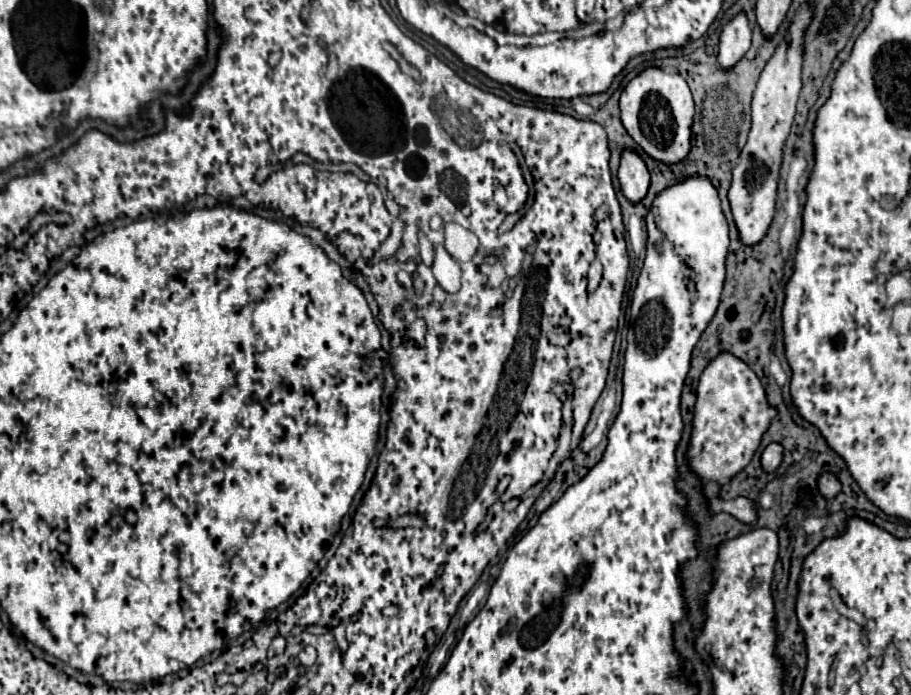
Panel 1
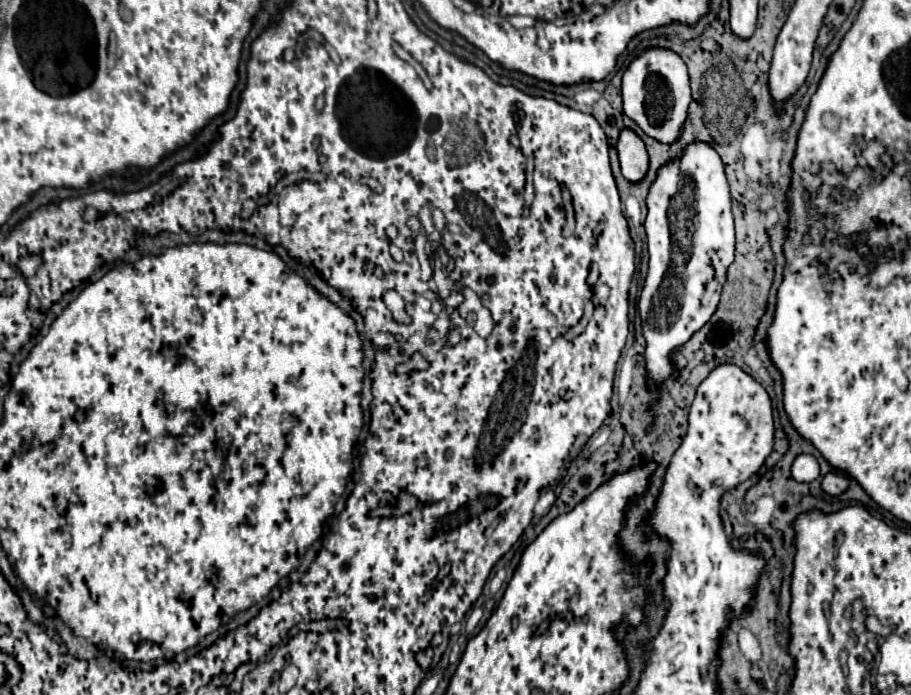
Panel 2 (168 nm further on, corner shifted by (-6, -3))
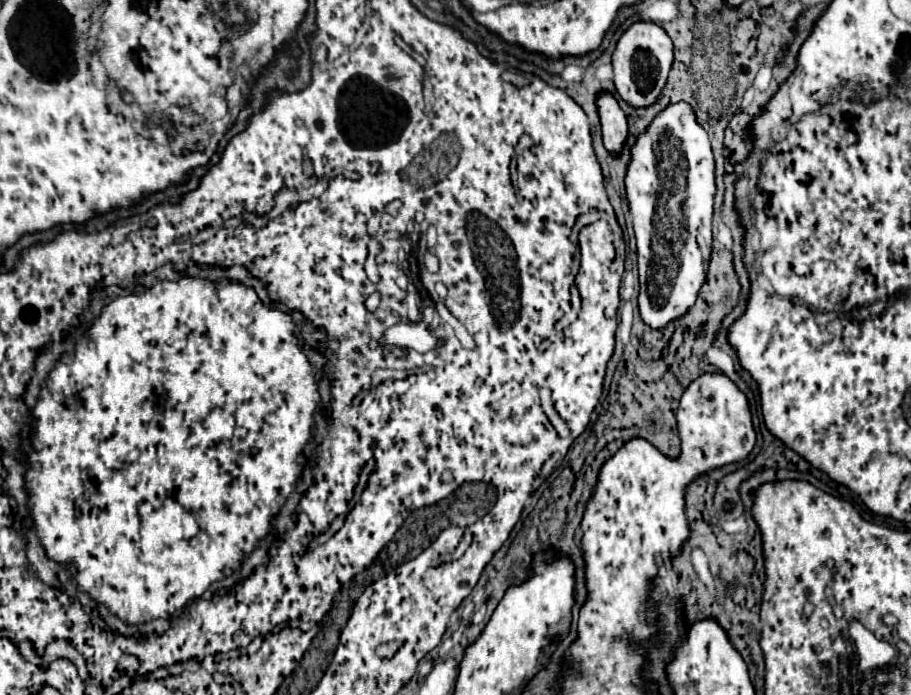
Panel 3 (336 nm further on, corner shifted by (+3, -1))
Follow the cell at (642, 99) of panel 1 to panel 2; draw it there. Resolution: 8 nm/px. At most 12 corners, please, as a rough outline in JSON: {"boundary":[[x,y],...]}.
{"boundary":[[648,48],[622,76],[624,112],[672,144],[692,100],[684,60]]}

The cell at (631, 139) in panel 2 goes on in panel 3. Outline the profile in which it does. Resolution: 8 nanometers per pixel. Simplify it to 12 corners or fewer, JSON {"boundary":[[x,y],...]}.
{"boundary":[[611,94],[597,106],[603,144],[609,154],[621,154],[629,136],[627,118]]}

